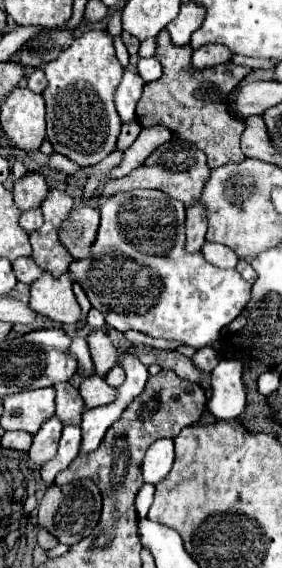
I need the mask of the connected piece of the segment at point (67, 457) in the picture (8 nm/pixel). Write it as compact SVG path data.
M66 425L62 439L60 439L60 447L58 447L58 455L52 459L52 463L46 463L46 467L40 469L42 473L42 481L46 487L50 487L54 483L54 477L64 471L78 455L80 449L80 427L76 425Z

